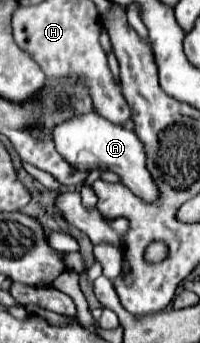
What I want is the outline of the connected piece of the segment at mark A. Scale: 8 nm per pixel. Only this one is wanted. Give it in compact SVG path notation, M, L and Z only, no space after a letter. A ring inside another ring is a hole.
M85 114L85 116L77 116L73 120L59 124L53 130L53 140L55 140L57 152L75 168L113 170L121 176L123 184L129 186L131 192L135 196L139 196L143 202L153 204L159 200L159 188L157 188L151 172L147 170L147 154L145 154L143 142L135 136L135 132L131 132L123 126L117 126L117 124L109 124L99 114Z

